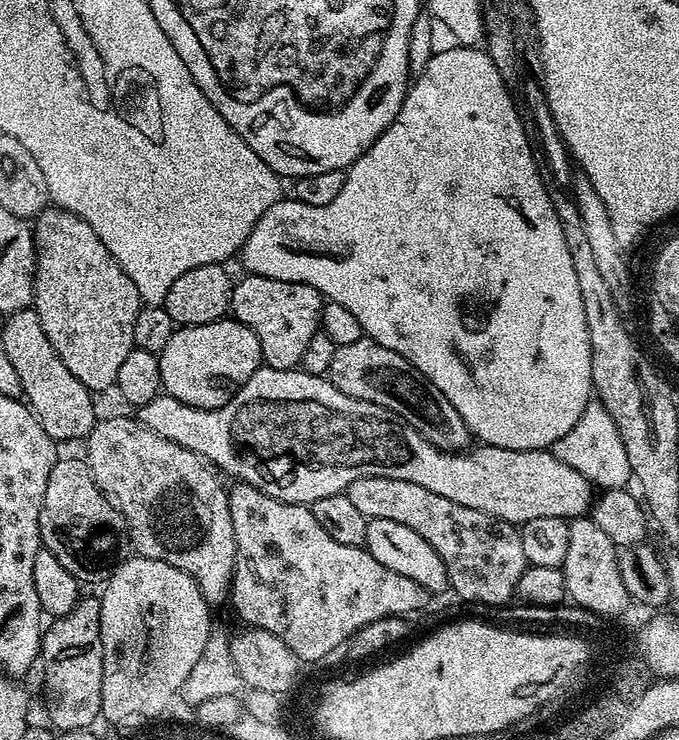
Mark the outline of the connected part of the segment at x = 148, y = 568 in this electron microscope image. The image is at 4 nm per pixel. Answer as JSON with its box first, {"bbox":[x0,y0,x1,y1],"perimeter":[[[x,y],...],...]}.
{"bbox":[100,556,214,722],"perimeter":[[[130,556],[130,559],[124,559],[113,569],[111,576],[105,581],[105,590],[100,594],[100,633],[102,634],[102,654],[104,655],[104,665],[102,666],[102,706],[105,712],[112,720],[123,722],[136,722],[140,718],[153,716],[153,713],[165,709],[168,703],[175,695],[180,694],[180,687],[187,677],[190,670],[197,665],[198,658],[205,649],[206,640],[210,637],[214,627],[212,621],[213,609],[205,602],[205,598],[201,593],[196,580],[190,578],[182,570],[177,567],[170,566],[166,562],[158,562],[157,559],[146,559],[144,557]]]}

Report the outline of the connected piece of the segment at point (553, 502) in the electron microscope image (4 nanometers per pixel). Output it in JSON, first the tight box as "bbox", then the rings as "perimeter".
{"bbox":[138,366,594,526],"perimeter":[[[261,366],[241,386],[233,400],[226,402],[226,406],[221,408],[191,408],[189,404],[178,402],[173,396],[161,394],[155,396],[148,404],[139,405],[138,412],[140,412],[138,413],[140,423],[146,425],[150,430],[154,430],[154,434],[172,440],[175,444],[181,444],[186,450],[197,452],[199,456],[204,457],[209,464],[215,466],[221,473],[229,472],[230,475],[237,476],[235,479],[239,483],[254,486],[258,490],[262,490],[262,494],[266,494],[283,504],[311,506],[318,498],[330,498],[330,494],[338,494],[339,492],[347,493],[348,484],[354,482],[354,478],[366,478],[367,476],[402,478],[402,482],[414,482],[414,486],[422,486],[434,494],[442,494],[442,498],[450,498],[450,502],[458,502],[458,506],[470,506],[470,510],[482,510],[482,514],[496,516],[499,520],[505,520],[517,526],[530,522],[530,518],[562,518],[571,522],[583,517],[591,509],[594,499],[594,485],[586,478],[582,478],[582,474],[578,474],[578,470],[570,470],[570,466],[566,466],[566,462],[558,462],[558,458],[550,450],[543,448],[506,450],[489,444],[472,446],[459,452],[441,450],[435,448],[430,442],[426,442],[426,438],[422,438],[422,434],[418,434],[418,430],[414,430],[414,426],[410,426],[410,422],[398,418],[398,414],[394,414],[374,402],[350,398],[350,394],[342,394],[342,390],[335,388],[332,381],[324,376],[315,376],[296,368],[274,370],[267,366]]]}

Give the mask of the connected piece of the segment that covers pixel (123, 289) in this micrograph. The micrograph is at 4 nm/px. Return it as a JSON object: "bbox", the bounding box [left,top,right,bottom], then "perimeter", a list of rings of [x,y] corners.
{"bbox":[31,206,142,394],"perimeter":[[[49,206],[35,217],[34,235],[36,237],[36,277],[32,291],[31,307],[36,309],[42,322],[42,330],[46,330],[46,338],[50,338],[50,346],[66,362],[66,370],[82,382],[93,394],[111,389],[118,378],[118,369],[126,359],[126,354],[134,346],[134,318],[138,318],[142,301],[134,282],[122,270],[122,266],[102,246],[102,238],[94,234],[94,226],[90,226],[82,218],[64,208]]]}

